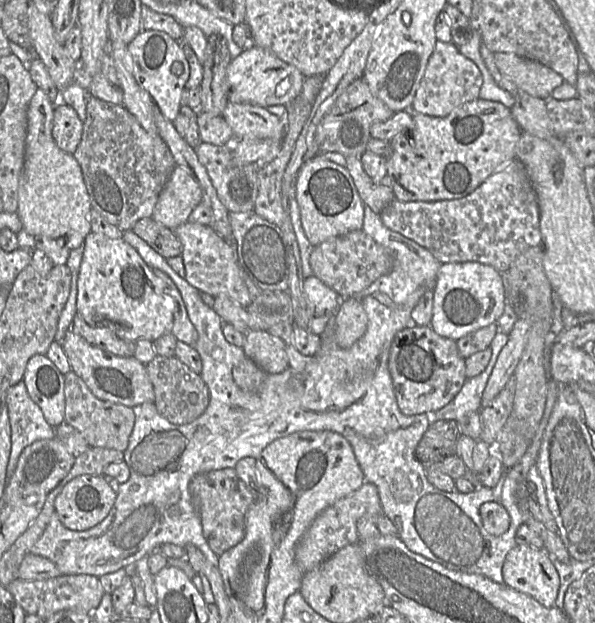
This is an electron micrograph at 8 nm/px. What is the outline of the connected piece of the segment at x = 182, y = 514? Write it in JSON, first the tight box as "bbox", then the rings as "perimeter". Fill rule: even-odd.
{"bbox":[30,205,563,584],"perimeter":[[[364,205],[361,230],[371,236],[378,244],[389,249],[394,256],[393,268],[388,274],[379,277],[363,291],[353,296],[362,303],[368,317],[364,335],[350,348],[338,347],[333,339],[333,316],[324,333],[320,336],[321,345],[318,352],[311,357],[306,367],[302,371],[287,367],[281,373],[268,374],[259,392],[255,394],[245,393],[235,384],[232,369],[246,355],[241,347],[226,341],[222,333],[224,322],[213,308],[203,301],[202,293],[174,272],[166,259],[132,230],[124,231],[122,240],[131,245],[153,270],[158,269],[166,273],[181,294],[188,318],[198,334],[194,347],[202,360],[200,376],[209,390],[209,404],[197,419],[185,425],[170,423],[159,414],[153,403],[143,403],[132,407],[135,414],[135,424],[128,446],[123,452],[123,462],[129,467],[130,477],[125,483],[120,484],[116,501],[107,517],[89,530],[73,531],[67,529],[61,523],[57,513],[54,512],[45,531],[31,548],[30,554],[49,559],[57,566],[62,575],[101,577],[134,565],[140,559],[155,552],[163,544],[170,543],[183,548],[192,544],[203,553],[212,565],[217,567],[219,556],[209,547],[203,535],[200,515],[192,502],[189,491],[189,483],[192,478],[202,472],[235,468],[237,462],[245,457],[258,458],[263,449],[274,440],[292,433],[332,431],[341,434],[351,444],[365,481],[373,483],[378,489],[382,513],[394,523],[397,528],[397,536],[409,550],[437,562],[447,569],[482,575],[494,583],[503,584],[502,567],[505,558],[517,546],[516,532],[527,519],[527,513],[524,513],[524,501],[528,496],[528,474],[532,468],[535,468],[544,429],[563,385],[550,378],[545,411],[526,454],[517,465],[506,471],[495,487],[481,486],[472,493],[463,494],[458,491],[444,492],[433,486],[426,477],[426,466],[415,457],[415,449],[432,423],[431,415],[423,413],[408,416],[400,411],[388,368],[388,359],[395,335],[406,328],[416,326],[411,318],[411,313],[420,298],[428,290],[433,289],[436,265],[431,261],[430,255],[432,254],[426,248],[386,227],[380,213],[374,212],[368,205]],[[487,502],[501,503],[510,515],[510,526],[500,536],[490,535],[483,527],[479,510]]]}

